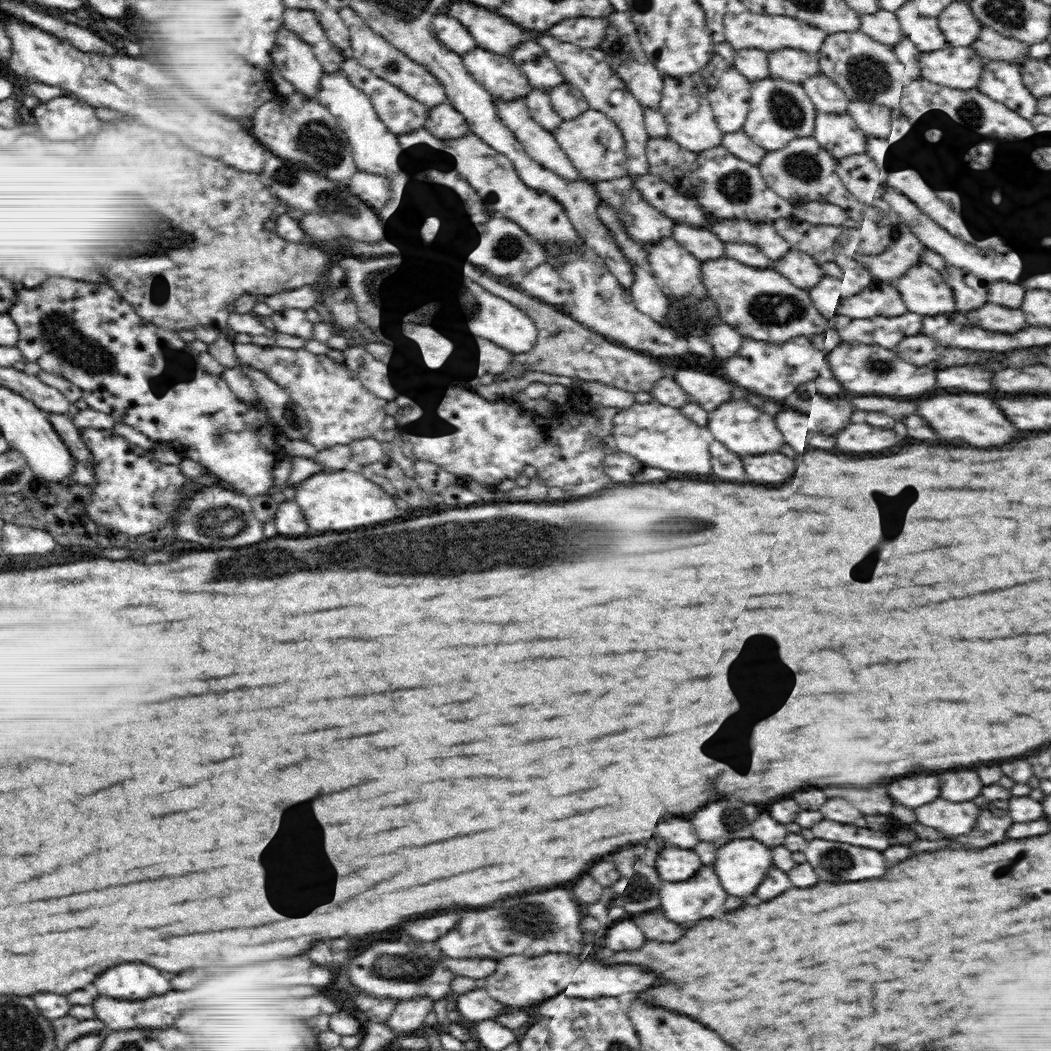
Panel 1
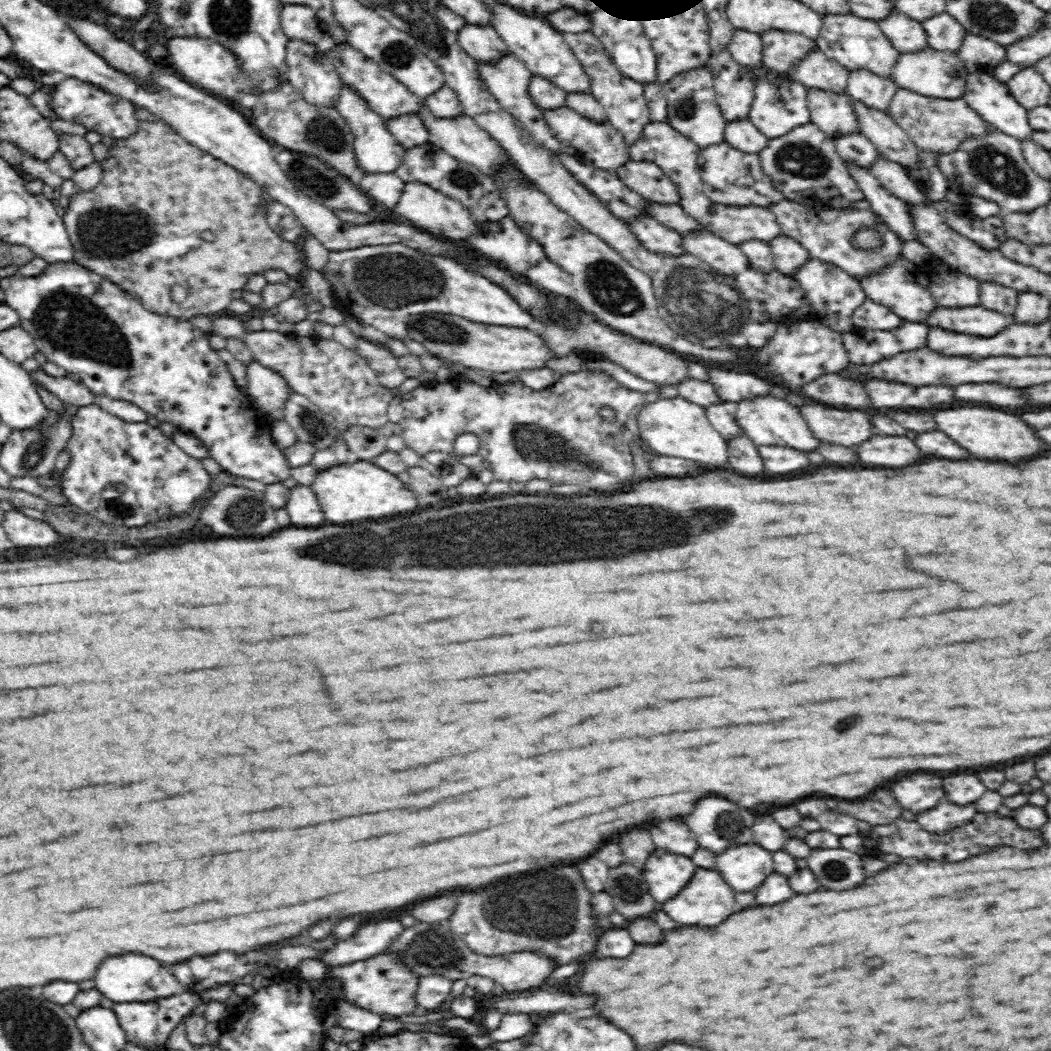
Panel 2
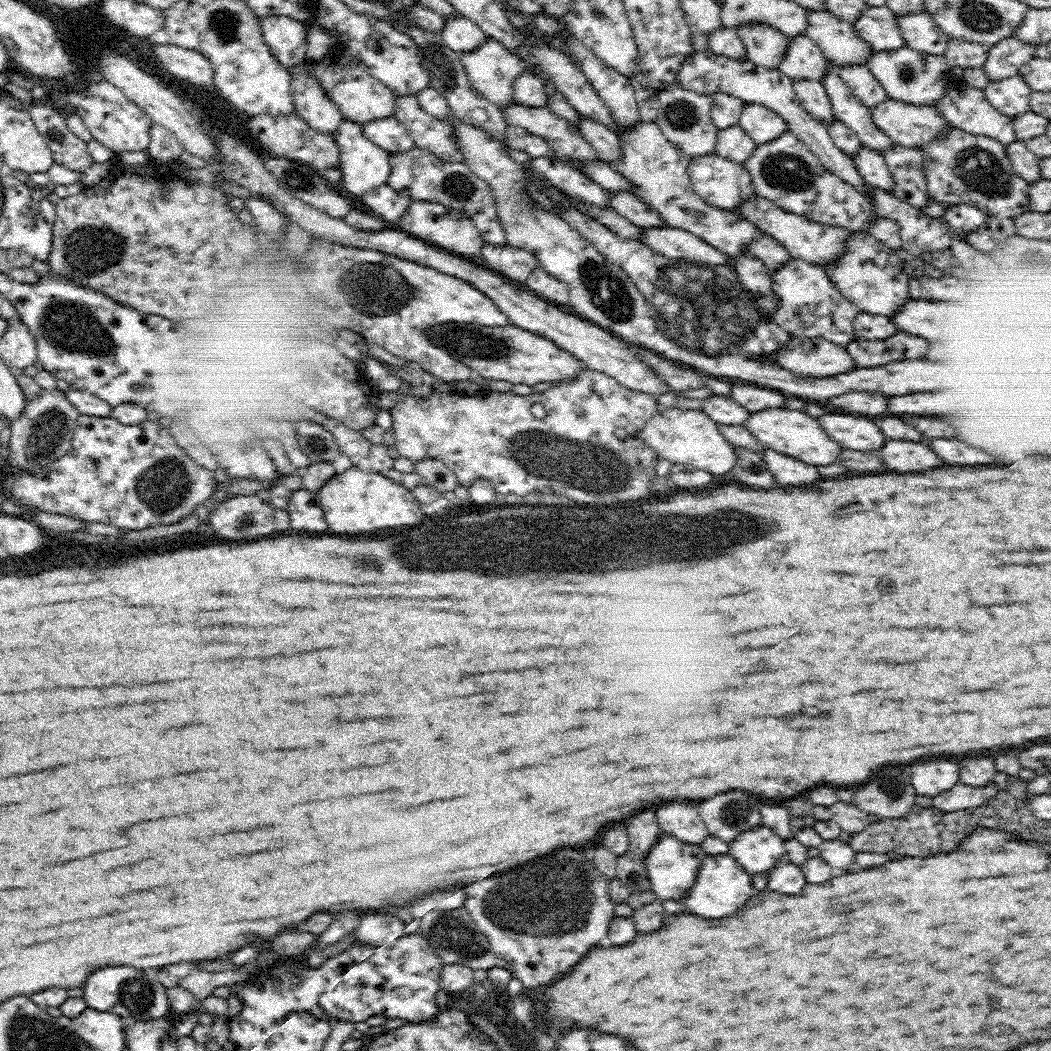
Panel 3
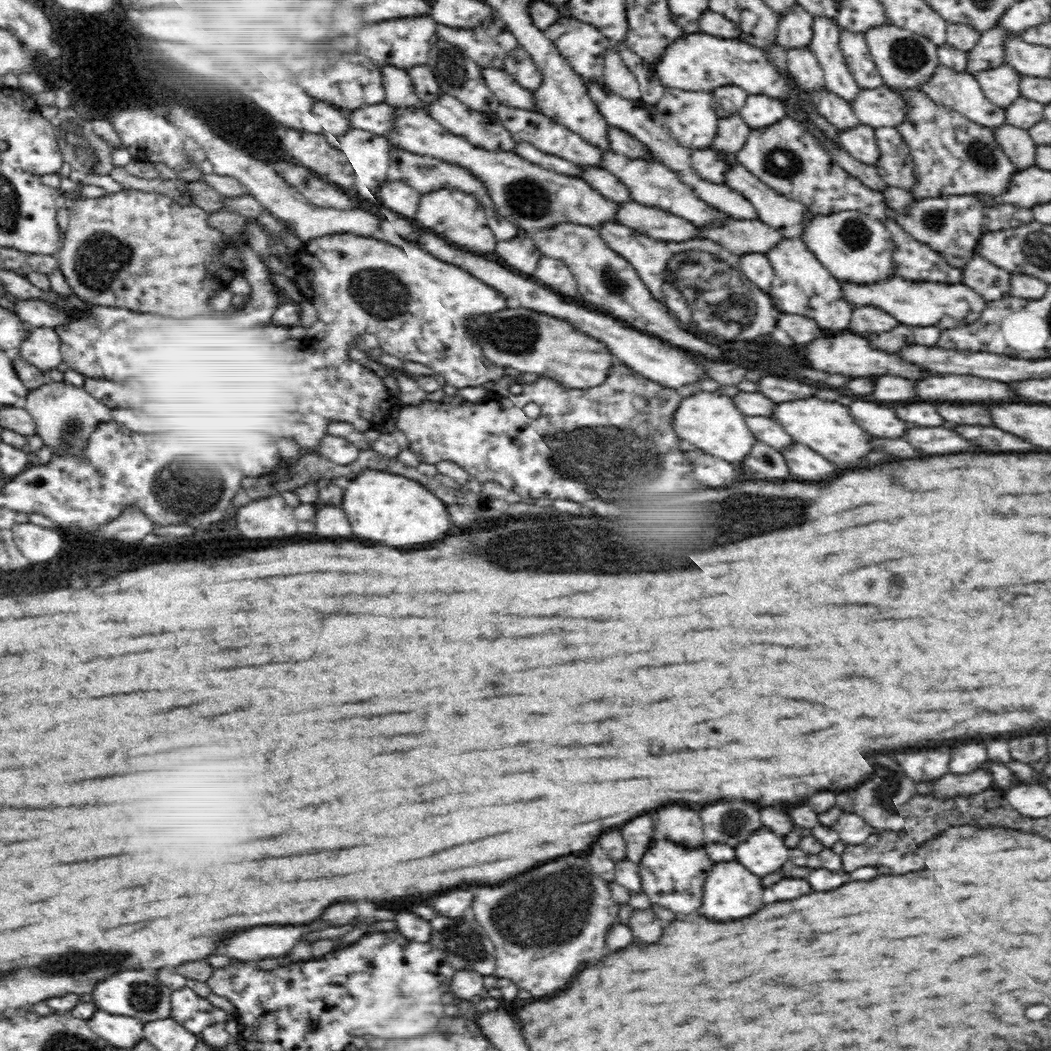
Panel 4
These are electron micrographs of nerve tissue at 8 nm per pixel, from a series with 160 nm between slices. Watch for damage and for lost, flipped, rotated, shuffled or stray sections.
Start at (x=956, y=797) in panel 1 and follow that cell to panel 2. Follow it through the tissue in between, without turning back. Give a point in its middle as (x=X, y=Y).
(x=967, y=789)

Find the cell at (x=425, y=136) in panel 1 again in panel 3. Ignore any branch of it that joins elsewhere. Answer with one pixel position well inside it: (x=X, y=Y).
(x=391, y=135)

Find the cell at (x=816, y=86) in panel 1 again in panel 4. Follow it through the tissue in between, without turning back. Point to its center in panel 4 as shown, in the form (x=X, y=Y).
(x=796, y=28)

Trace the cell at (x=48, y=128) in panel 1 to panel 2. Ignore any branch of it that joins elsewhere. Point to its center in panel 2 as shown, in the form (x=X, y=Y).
(x=73, y=101)

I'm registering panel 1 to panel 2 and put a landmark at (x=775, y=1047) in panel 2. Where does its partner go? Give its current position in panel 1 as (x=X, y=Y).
(x=779, y=1036)

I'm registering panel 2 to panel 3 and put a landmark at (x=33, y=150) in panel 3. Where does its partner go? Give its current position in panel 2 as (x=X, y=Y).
(x=41, y=144)

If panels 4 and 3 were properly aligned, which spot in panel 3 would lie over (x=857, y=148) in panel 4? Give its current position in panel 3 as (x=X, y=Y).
(x=856, y=162)

